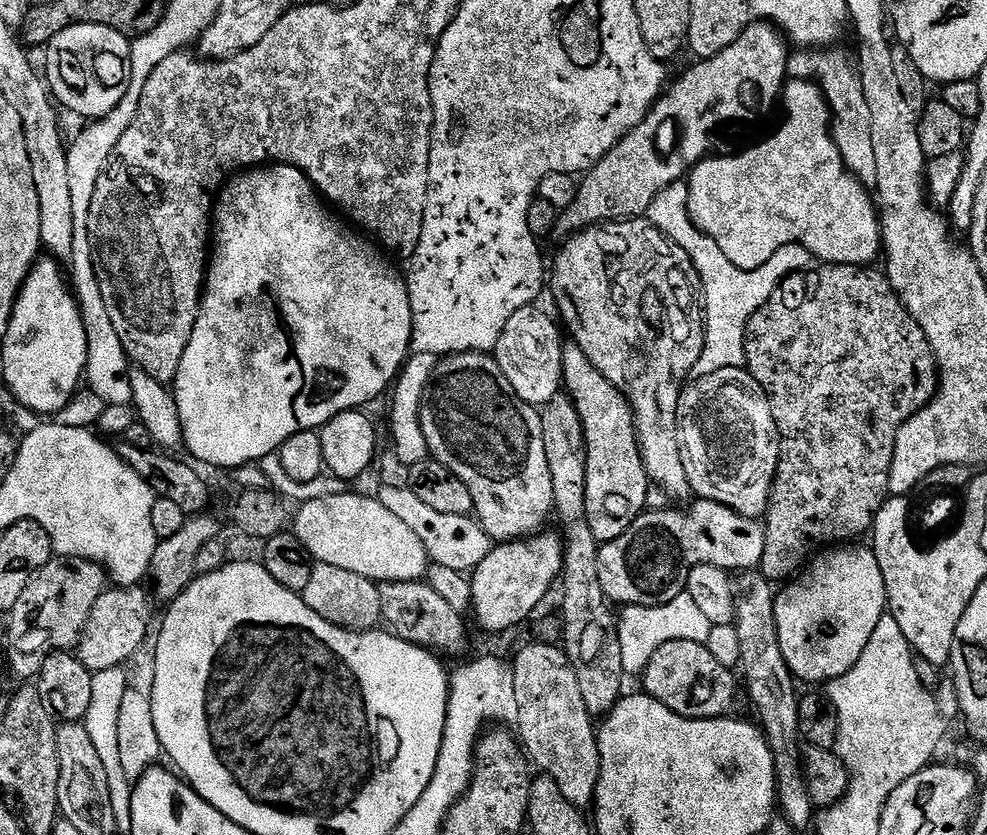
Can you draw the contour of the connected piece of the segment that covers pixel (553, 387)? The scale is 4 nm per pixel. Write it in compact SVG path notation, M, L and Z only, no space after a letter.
M533 306L518 310L518 314L514 314L510 322L506 322L506 330L502 330L502 338L498 338L498 346L494 350L498 366L517 398L533 406L549 404L561 393L564 383L561 329L555 319L552 321L546 313L539 312L538 309L539 307Z

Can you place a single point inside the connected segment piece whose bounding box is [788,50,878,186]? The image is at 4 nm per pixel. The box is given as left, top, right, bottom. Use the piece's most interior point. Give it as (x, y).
(839, 79)

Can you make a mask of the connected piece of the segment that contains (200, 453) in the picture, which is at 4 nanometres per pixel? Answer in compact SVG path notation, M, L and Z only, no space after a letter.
M269 162L263 166L253 166L233 175L220 189L214 204L214 219L210 224L210 259L200 298L200 313L196 315L190 342L182 354L182 362L174 381L178 418L184 435L183 447L188 448L187 455L193 461L201 460L212 468L225 470L241 468L243 464L264 462L271 452L272 455L279 453L286 438L299 432L319 430L338 414L363 409L368 406L364 404L378 399L384 391L387 393L393 387L412 347L412 311L408 285L401 273L399 276L394 269L388 268L389 257L371 239L365 238L355 227L345 223L339 215L336 217L331 214L336 215L326 207L325 201L312 187L307 176L289 164Z

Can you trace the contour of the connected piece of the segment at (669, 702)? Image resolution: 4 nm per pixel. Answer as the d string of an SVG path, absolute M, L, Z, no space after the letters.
M689 640L662 642L642 673L643 691L654 697L666 710L674 710L682 718L691 720L718 720L729 715L736 704L736 695L741 695L735 671L722 662L717 662L710 654L707 643L699 644Z

